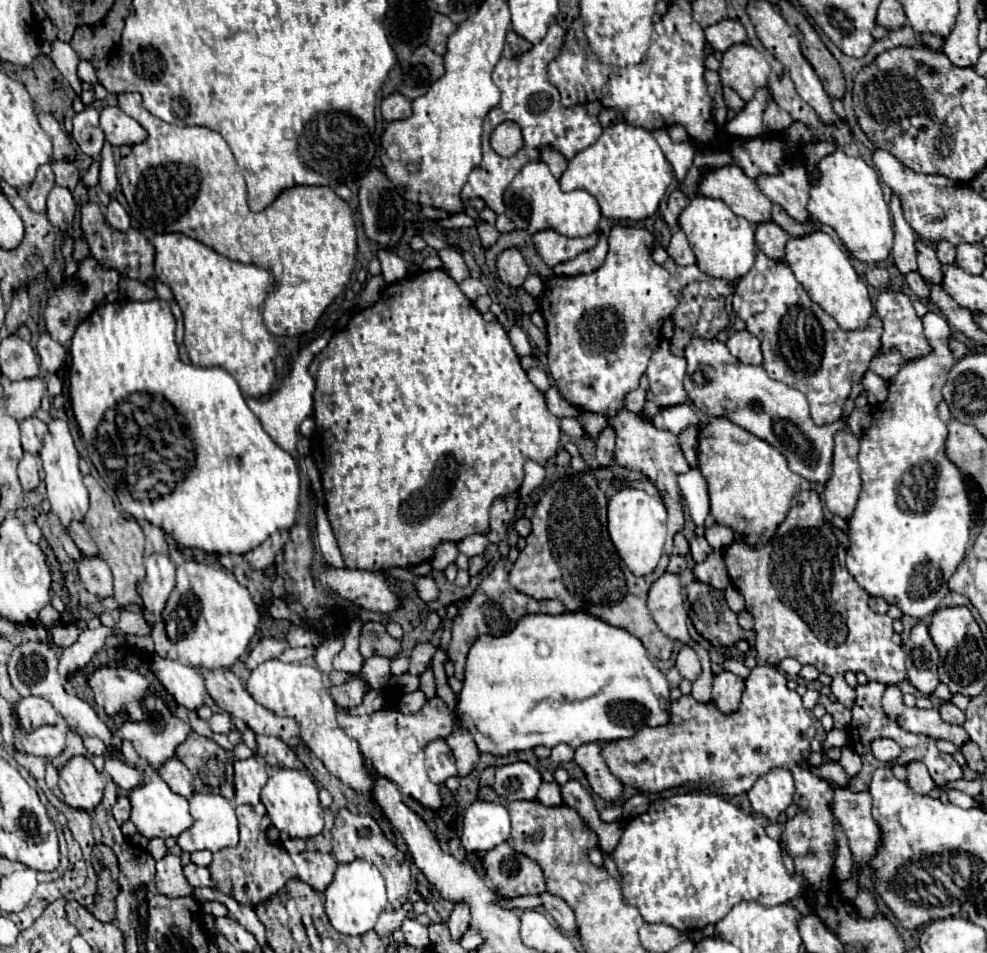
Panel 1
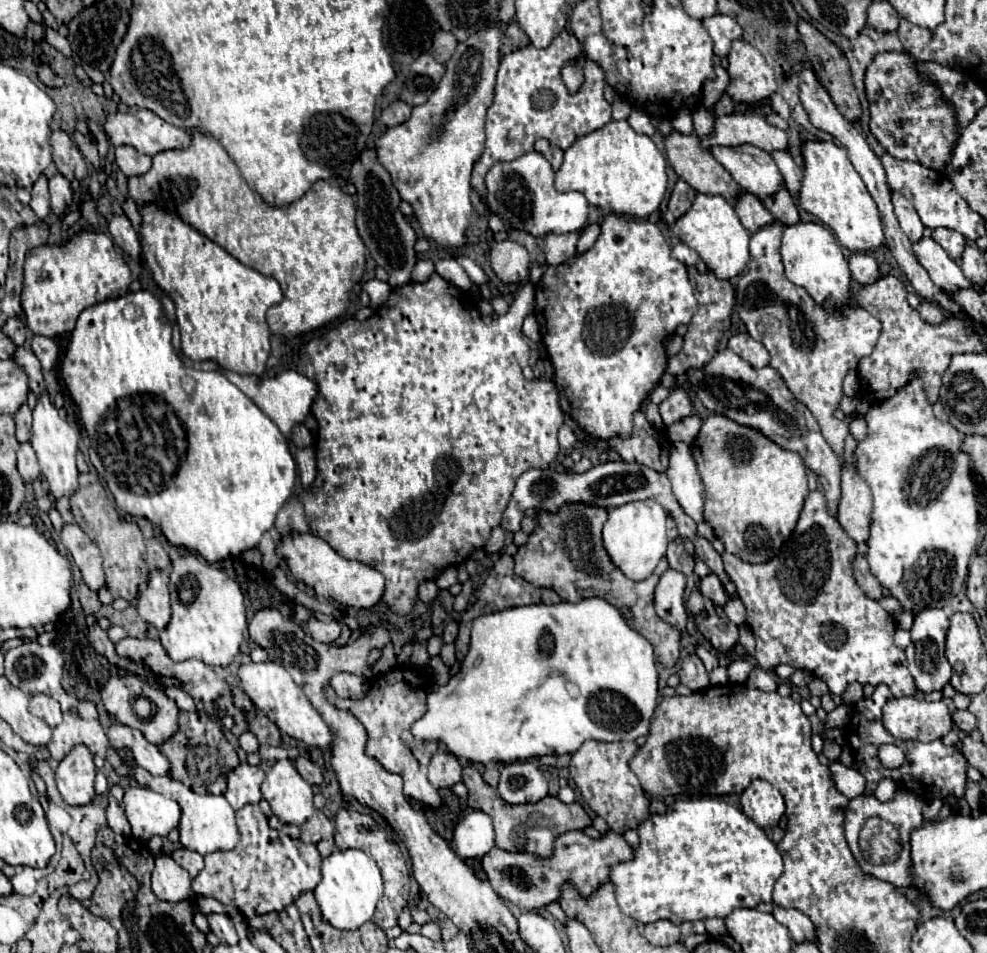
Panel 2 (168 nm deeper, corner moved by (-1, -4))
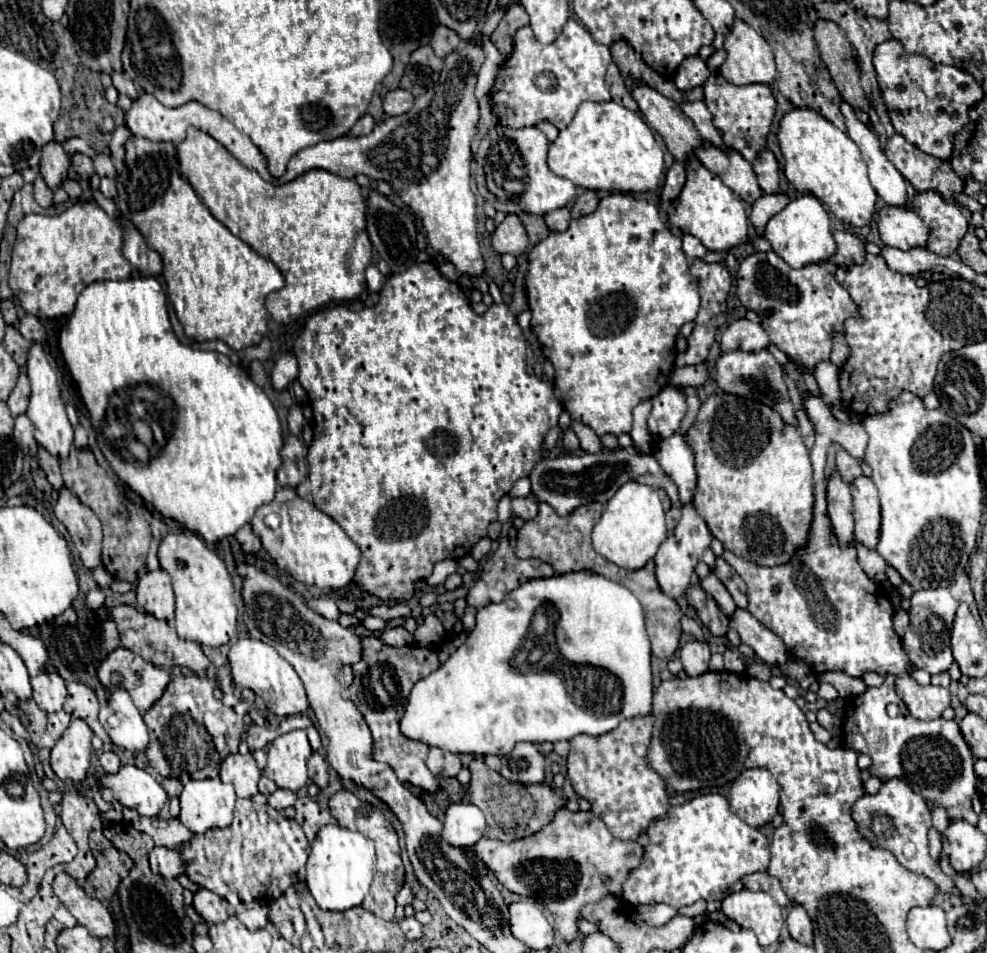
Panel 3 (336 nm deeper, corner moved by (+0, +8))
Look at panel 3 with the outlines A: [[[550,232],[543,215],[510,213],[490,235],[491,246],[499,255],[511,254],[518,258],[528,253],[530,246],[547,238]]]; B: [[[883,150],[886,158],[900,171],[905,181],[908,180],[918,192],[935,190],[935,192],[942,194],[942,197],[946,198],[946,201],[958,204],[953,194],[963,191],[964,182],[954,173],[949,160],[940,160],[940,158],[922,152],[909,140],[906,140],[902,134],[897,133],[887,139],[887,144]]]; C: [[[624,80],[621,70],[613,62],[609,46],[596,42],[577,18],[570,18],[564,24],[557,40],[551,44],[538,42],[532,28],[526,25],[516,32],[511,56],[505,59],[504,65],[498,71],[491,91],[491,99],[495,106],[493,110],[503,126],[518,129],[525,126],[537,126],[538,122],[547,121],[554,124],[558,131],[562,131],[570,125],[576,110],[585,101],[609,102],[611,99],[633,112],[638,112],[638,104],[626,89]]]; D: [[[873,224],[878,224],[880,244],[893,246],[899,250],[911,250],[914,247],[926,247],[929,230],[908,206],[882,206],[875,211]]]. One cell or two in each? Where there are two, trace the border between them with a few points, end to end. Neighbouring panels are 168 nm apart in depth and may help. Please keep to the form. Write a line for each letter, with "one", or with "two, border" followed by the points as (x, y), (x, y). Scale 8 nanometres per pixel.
A: two, border (519, 215), (526, 230), (530, 245)
B: one
C: two, border (612, 61), (607, 66), (604, 75), (605, 84), (611, 98)
D: one

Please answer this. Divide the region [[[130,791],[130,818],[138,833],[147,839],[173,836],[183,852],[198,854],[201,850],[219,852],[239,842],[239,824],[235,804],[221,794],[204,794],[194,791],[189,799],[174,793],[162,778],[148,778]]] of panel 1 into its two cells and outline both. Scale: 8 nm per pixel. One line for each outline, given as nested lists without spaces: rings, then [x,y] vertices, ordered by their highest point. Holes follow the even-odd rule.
[[[148,778],[134,790],[130,791],[130,818],[134,823],[138,833],[142,834],[147,839],[163,838],[166,839],[173,836],[177,839],[183,830],[190,828],[193,823],[192,816],[189,811],[189,799],[183,798],[180,794],[174,793],[162,778]]]
[[[194,791],[189,798],[189,811],[193,823],[177,837],[177,844],[183,852],[198,854],[201,850],[210,853],[219,852],[226,847],[234,847],[239,842],[239,824],[235,813],[235,804],[221,794],[204,794]]]

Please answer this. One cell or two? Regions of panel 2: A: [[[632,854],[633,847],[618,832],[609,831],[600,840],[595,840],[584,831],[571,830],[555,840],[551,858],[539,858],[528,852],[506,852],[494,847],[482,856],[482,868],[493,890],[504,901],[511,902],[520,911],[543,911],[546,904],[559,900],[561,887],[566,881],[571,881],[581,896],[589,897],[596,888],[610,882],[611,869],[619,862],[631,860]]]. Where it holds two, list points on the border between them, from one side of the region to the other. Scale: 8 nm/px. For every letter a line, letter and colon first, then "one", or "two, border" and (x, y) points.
A: one

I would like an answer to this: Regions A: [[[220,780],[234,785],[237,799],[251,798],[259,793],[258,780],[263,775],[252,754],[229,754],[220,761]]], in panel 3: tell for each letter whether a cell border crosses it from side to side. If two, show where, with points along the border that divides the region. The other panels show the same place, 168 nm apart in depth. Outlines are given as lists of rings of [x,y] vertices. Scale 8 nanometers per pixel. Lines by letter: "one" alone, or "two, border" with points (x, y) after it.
A: one

